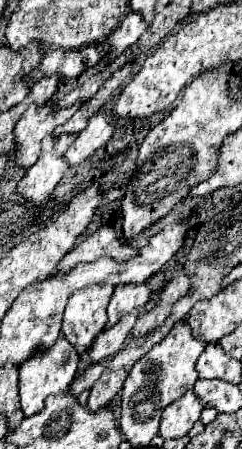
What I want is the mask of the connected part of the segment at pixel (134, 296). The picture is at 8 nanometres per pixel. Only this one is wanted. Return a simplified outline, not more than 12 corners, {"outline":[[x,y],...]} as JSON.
{"outline":[[145,283],[115,287],[109,323],[115,325],[133,309],[145,307],[153,291]]}

